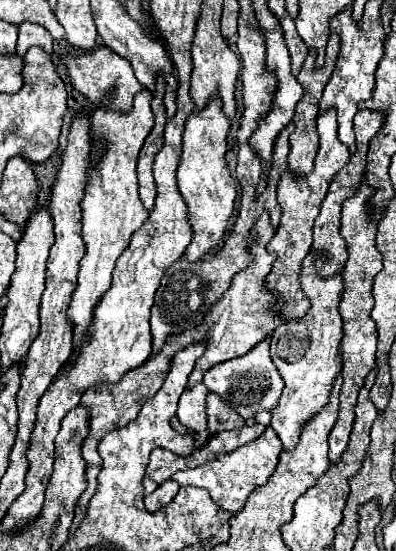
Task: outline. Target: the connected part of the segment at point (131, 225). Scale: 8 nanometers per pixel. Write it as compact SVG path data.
M143 90L135 96L131 112L117 114L113 110L107 110L105 106L99 106L93 114L91 122L99 122L99 130L105 138L109 138L107 152L99 164L99 170L95 170L89 178L85 198L81 202L83 210L83 240L85 240L85 256L81 260L79 268L79 282L73 292L73 300L67 310L67 320L73 326L73 354L69 362L57 372L55 378L61 378L61 374L67 374L73 368L73 362L79 358L81 346L89 340L89 328L93 324L93 312L101 300L101 296L111 286L111 272L115 268L117 258L123 254L123 250L129 246L133 234L143 226L143 222L149 218L145 214L145 208L141 206L139 192L137 192L137 156L139 150L147 138L147 134L153 128L153 112L151 112L151 92Z

